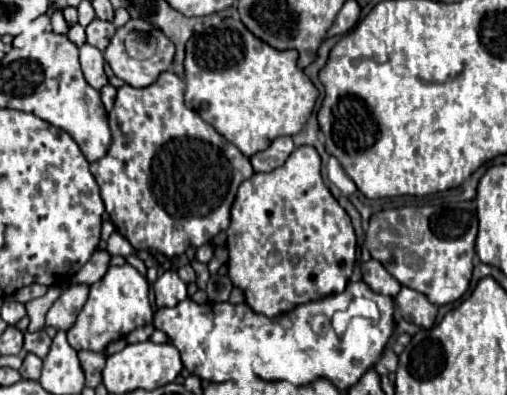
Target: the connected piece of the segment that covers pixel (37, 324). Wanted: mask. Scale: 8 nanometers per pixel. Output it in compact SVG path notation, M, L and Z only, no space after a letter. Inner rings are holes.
M50 286L48 292L42 298L36 298L36 300L26 302L26 310L28 310L28 316L30 316L28 332L36 332L36 330L42 330L44 328L44 316L50 310L50 306L54 304L54 300L60 296L60 292L62 290L58 286Z

